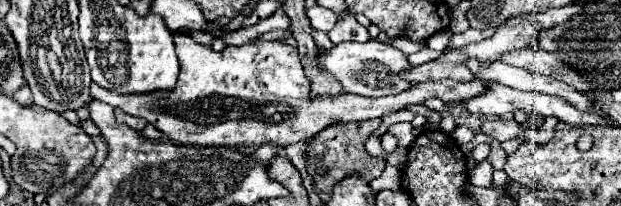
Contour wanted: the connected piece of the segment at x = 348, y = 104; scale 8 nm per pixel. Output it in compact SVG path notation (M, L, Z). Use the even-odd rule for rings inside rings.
M181 33L173 35L173 39L181 63L181 73L173 91L117 95L113 91L101 89L97 83L91 83L91 97L129 115L147 119L167 139L177 141L179 145L239 149L247 145L261 147L271 143L275 147L287 147L311 139L315 133L337 121L349 123L381 119L383 115L407 109L409 105L423 105L431 97L449 105L467 101L487 91L487 83L483 79L473 79L469 83L447 79L439 83L419 83L409 91L391 97L371 99L343 93L337 97L311 99L309 79L303 73L297 49L283 41L245 43L241 47L225 47L217 53L209 45L201 45L193 37Z

